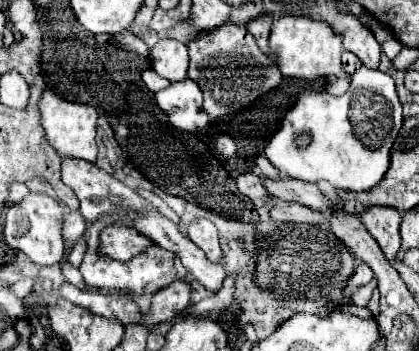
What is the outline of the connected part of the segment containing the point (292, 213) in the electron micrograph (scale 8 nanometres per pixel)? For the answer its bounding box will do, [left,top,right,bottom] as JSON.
[270,202,326,224]

